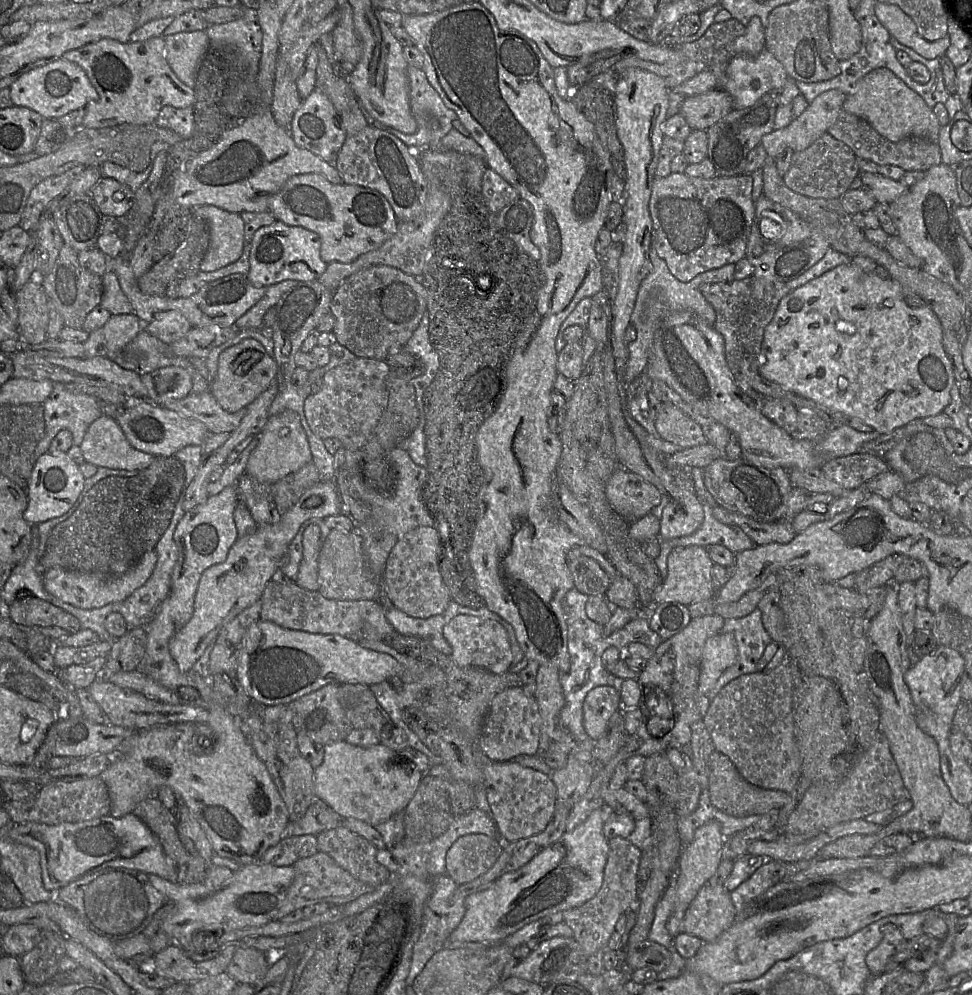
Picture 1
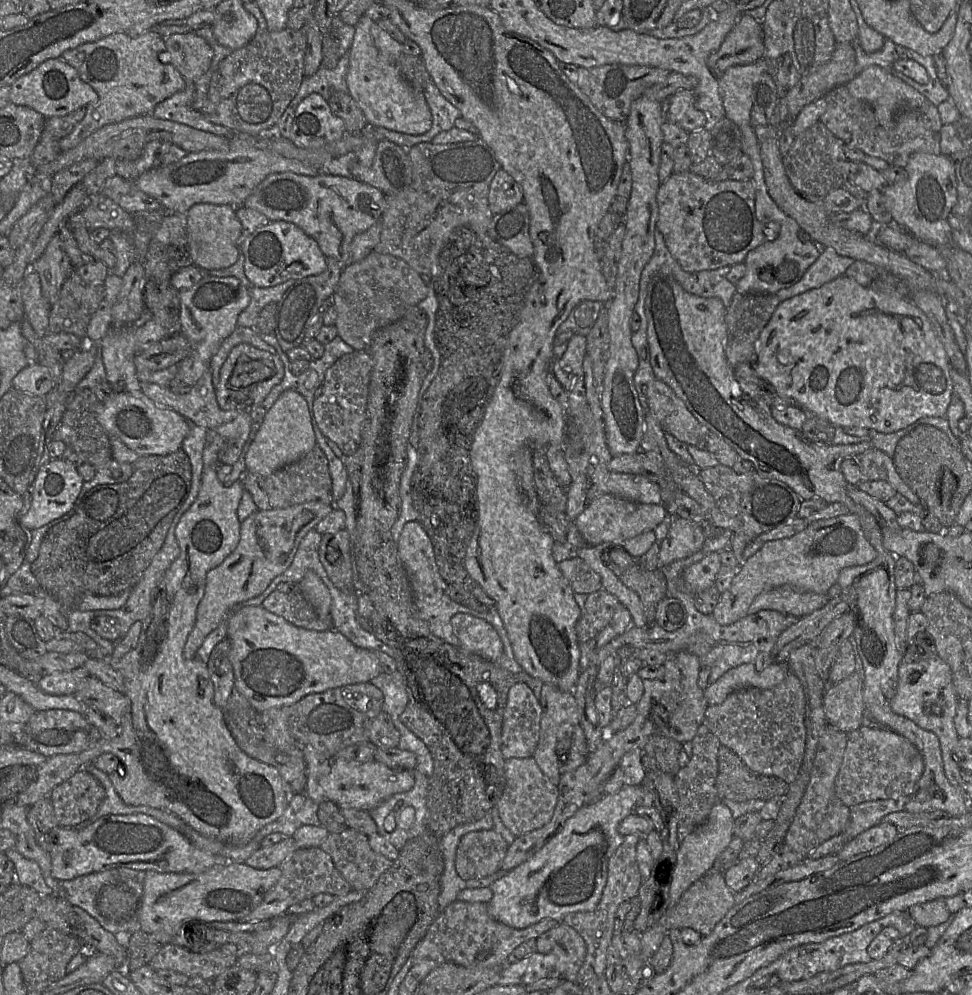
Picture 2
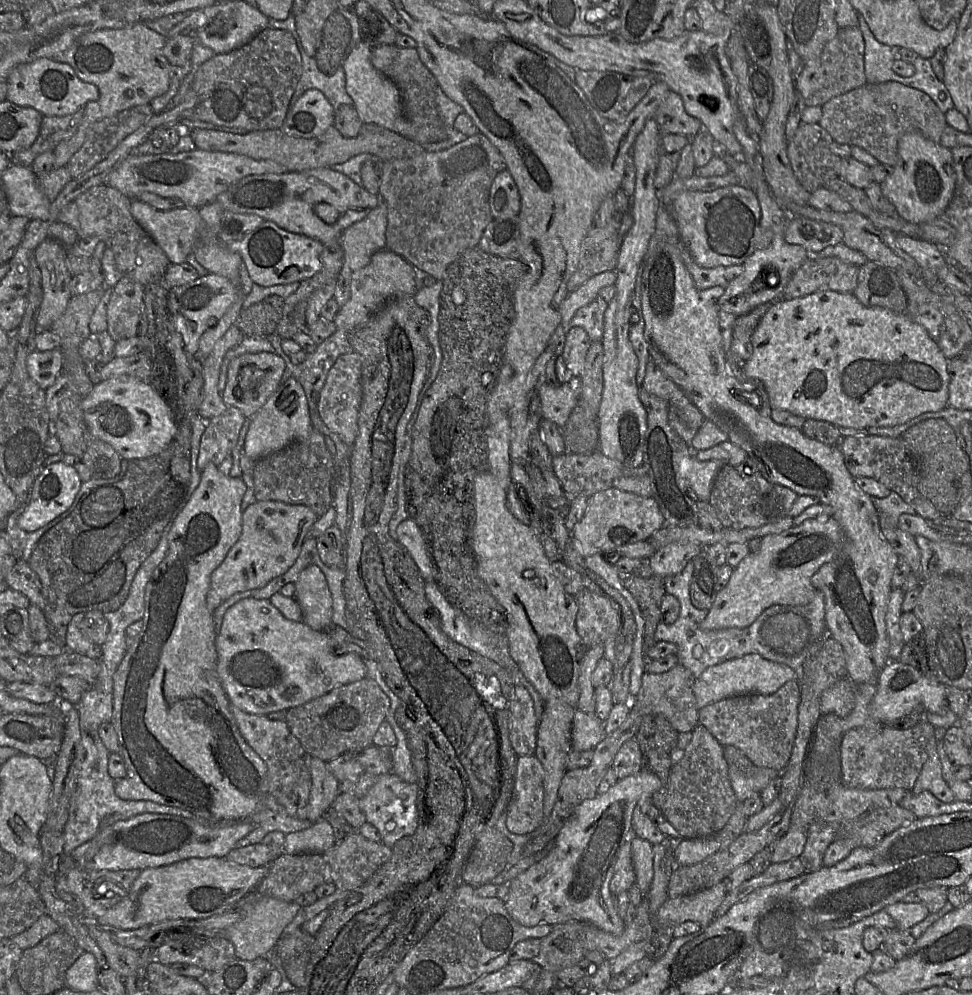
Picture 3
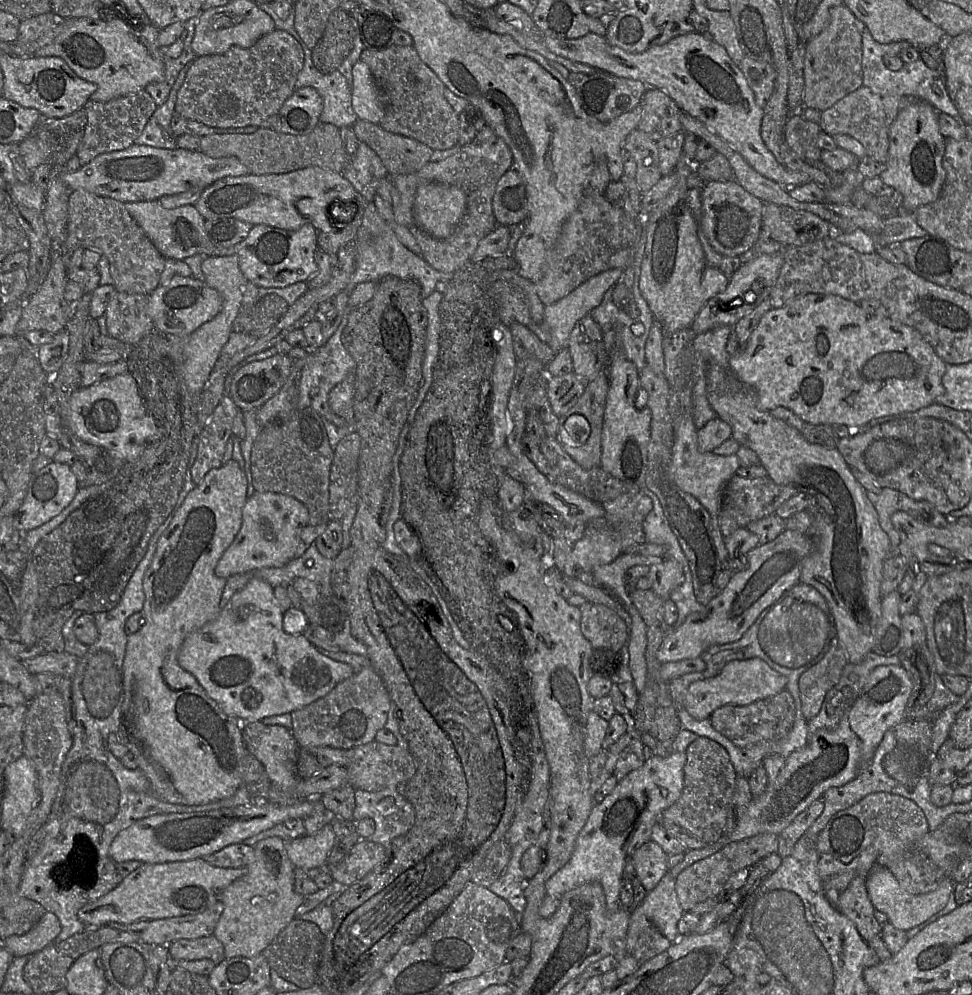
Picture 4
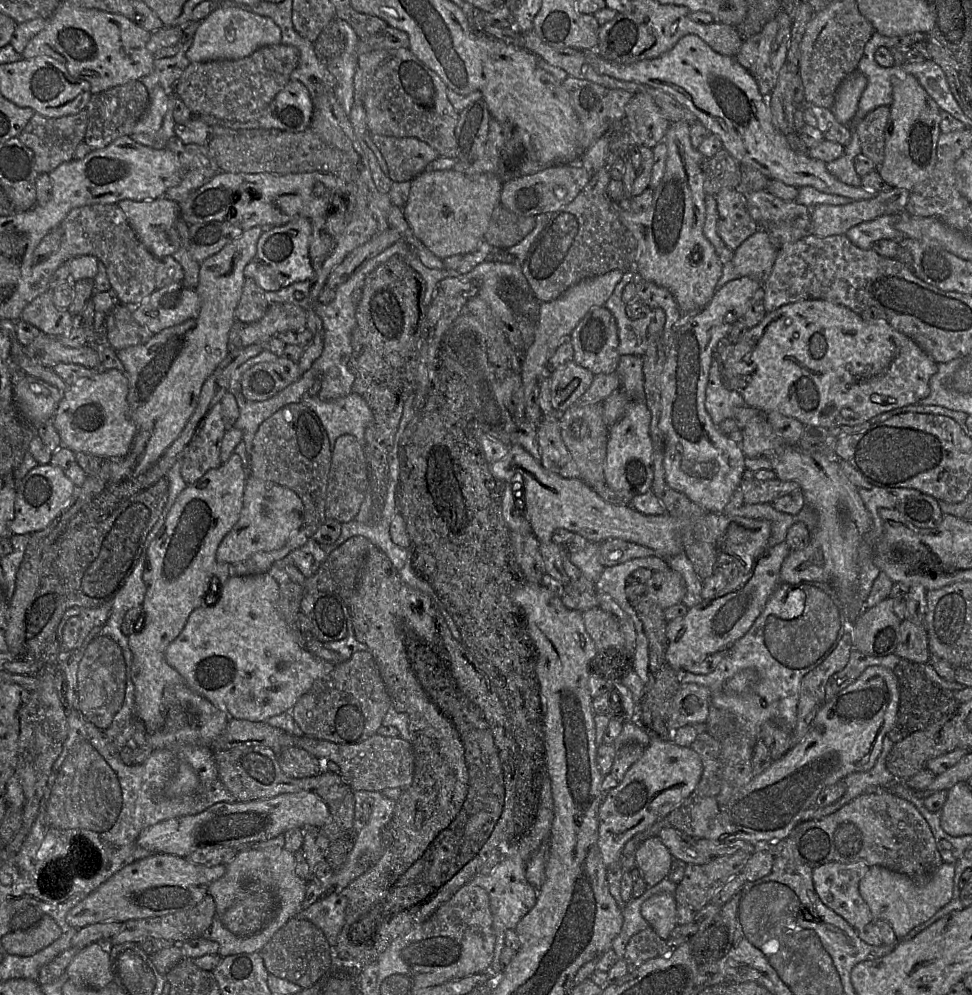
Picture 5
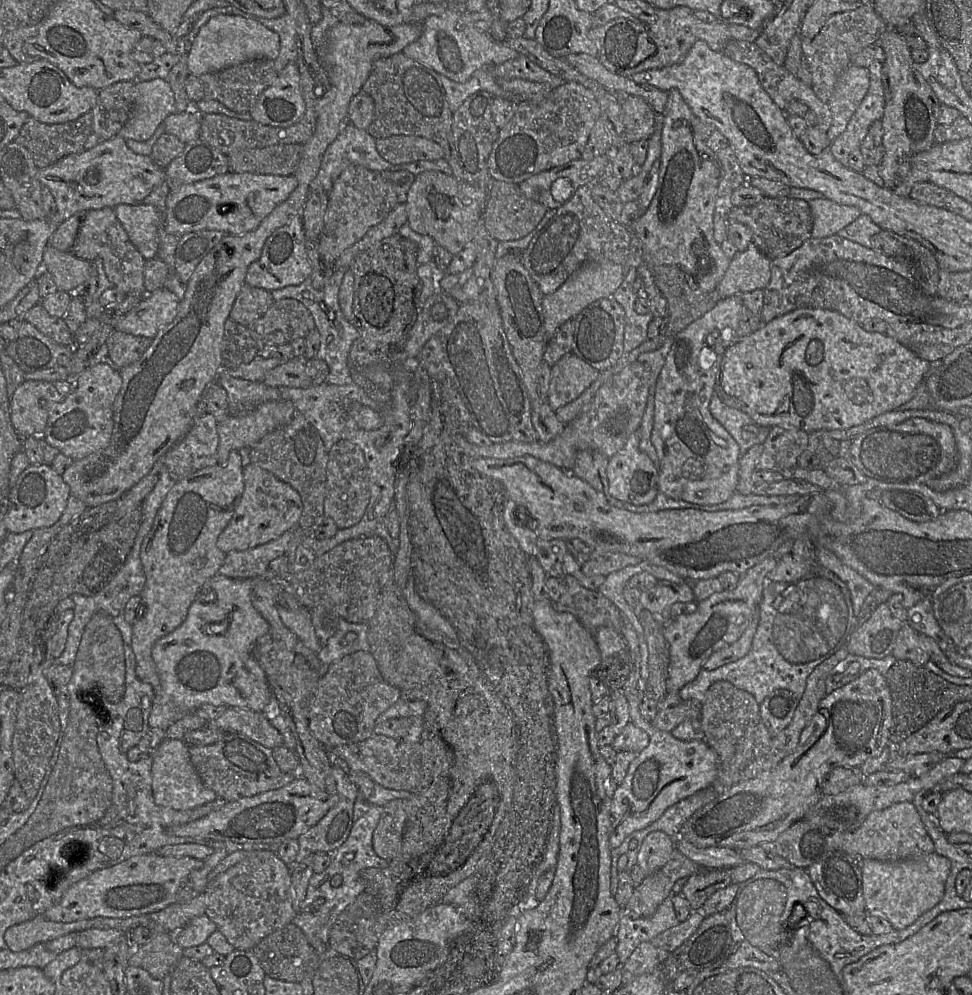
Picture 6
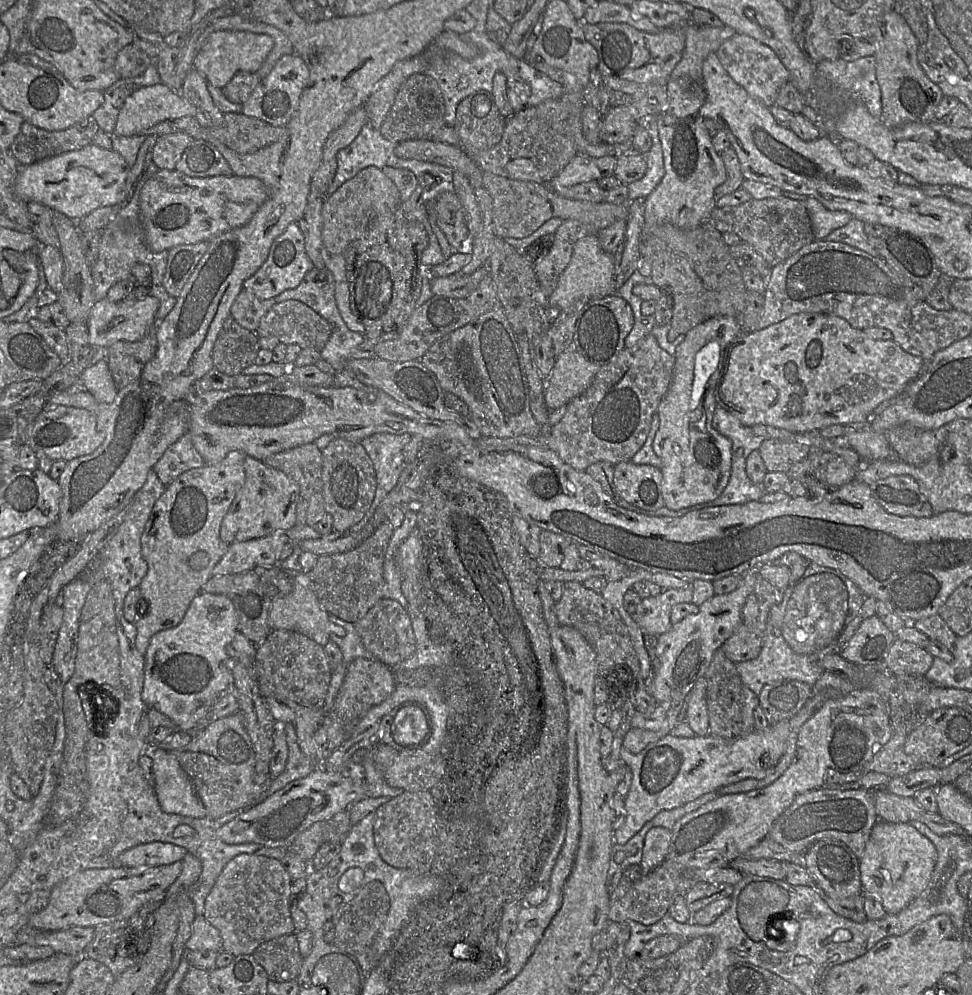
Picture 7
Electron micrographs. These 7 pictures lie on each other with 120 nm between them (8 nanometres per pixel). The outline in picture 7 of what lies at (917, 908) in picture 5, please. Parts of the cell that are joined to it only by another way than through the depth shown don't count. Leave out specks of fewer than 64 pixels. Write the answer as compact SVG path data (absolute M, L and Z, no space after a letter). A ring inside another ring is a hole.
M878 819L860 859L862 893L879 898L886 914L896 914L928 887L937 860L935 846L914 826Z

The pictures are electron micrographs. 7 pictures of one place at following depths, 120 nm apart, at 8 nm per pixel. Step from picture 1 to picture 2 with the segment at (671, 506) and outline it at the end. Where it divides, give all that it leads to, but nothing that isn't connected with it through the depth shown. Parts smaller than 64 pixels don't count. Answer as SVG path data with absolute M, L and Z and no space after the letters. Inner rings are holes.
M673 516L668 533L660 543L659 569L702 550L705 535L702 525Z

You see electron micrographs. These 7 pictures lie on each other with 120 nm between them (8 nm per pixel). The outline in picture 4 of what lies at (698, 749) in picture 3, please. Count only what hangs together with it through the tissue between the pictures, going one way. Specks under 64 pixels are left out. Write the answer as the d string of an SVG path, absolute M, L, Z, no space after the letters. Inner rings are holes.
M698 736L686 749L684 765L684 787L679 799L662 812L661 820L668 820L688 830L705 843L719 843L725 835L730 811L734 806L734 792L737 774L730 761L728 752L717 742Z

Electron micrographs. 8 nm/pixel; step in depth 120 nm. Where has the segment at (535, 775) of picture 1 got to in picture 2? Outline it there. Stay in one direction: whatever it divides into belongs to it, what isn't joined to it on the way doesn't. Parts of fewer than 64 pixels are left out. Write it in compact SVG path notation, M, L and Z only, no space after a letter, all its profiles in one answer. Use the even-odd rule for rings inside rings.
M533 757L506 759L504 768L505 788L496 804L504 826L516 837L543 827L553 816L558 787L544 775Z

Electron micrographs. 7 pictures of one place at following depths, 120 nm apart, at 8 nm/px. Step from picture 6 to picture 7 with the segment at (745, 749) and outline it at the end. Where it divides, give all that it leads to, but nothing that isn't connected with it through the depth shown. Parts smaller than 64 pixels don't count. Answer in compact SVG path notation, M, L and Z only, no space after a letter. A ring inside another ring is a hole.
M722 648L715 652L705 678L707 680L709 735L736 739L753 732L755 730L754 710L759 706L759 698L742 682L736 664L725 656Z

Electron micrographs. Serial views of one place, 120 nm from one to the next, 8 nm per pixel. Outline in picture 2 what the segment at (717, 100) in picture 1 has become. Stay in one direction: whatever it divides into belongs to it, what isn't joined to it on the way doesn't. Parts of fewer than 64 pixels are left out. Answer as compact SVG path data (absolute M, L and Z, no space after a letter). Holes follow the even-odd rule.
M680 90L669 97L670 105L665 118L687 132L709 127L707 115L695 107L693 90Z

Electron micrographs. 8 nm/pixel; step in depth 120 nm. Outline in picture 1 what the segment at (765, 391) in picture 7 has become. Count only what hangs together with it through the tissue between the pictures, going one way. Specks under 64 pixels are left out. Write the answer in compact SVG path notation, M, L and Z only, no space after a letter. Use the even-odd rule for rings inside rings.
M853 263L841 264L812 279L785 295L764 331L762 342L763 361L759 374L778 383L784 390L812 399L834 411L857 417L881 434L889 433L913 421L943 413L951 401L950 391L955 384L952 365L943 347L943 328L938 317L928 307L911 307L903 296L900 284L892 278L881 278L866 272Z

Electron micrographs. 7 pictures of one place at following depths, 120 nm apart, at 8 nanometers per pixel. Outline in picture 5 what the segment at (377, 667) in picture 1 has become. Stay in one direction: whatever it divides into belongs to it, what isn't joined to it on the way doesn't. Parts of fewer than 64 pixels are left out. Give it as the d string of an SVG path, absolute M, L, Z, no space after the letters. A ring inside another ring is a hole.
M268 572L247 576L230 576L222 587L219 586L219 599L216 603L212 605L205 604L206 606L199 607L190 614L180 635L166 648L165 659L167 663L183 677L193 691L206 698L230 718L245 719L252 722L267 722L268 718L272 716L291 711L299 698L307 693L315 682L326 677L334 669L335 664L313 655L304 646L304 636L310 635L304 635L286 623L279 609L279 599L279 584Z

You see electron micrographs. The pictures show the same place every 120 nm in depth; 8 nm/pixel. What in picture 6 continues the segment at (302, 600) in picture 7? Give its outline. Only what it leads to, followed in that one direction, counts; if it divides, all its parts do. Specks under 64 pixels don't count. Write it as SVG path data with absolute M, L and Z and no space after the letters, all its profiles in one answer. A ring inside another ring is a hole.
M278 606L278 612L285 626L298 637L304 646L315 653L321 649L322 645L312 624L310 609L302 607L291 611Z

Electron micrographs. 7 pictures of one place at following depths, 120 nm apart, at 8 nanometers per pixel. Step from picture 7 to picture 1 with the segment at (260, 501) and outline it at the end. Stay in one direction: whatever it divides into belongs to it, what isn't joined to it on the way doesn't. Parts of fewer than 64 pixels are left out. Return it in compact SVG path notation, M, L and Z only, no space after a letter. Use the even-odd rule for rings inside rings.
M321 480L306 490L297 503L281 514L277 523L259 525L251 533L238 537L226 559L203 572L195 595L193 614L169 642L170 653L180 671L191 670L209 644L216 641L221 630L239 613L260 600L279 561L287 555L292 540L304 522L311 519L324 520L340 513L340 500L335 482Z

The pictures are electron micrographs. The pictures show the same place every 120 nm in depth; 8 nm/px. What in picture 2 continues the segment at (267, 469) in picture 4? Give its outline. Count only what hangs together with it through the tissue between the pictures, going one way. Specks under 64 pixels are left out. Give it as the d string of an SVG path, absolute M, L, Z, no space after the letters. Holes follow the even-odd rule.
M317 444L299 460L278 469L265 478L264 482L272 508L286 508L309 501L333 504L328 460Z

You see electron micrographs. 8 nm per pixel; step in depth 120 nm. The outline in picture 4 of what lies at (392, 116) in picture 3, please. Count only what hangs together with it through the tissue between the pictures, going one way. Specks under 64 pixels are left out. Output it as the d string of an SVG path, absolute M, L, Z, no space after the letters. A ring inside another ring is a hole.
M357 61L352 67L352 108L358 119L379 124L384 115L384 93L369 67Z

